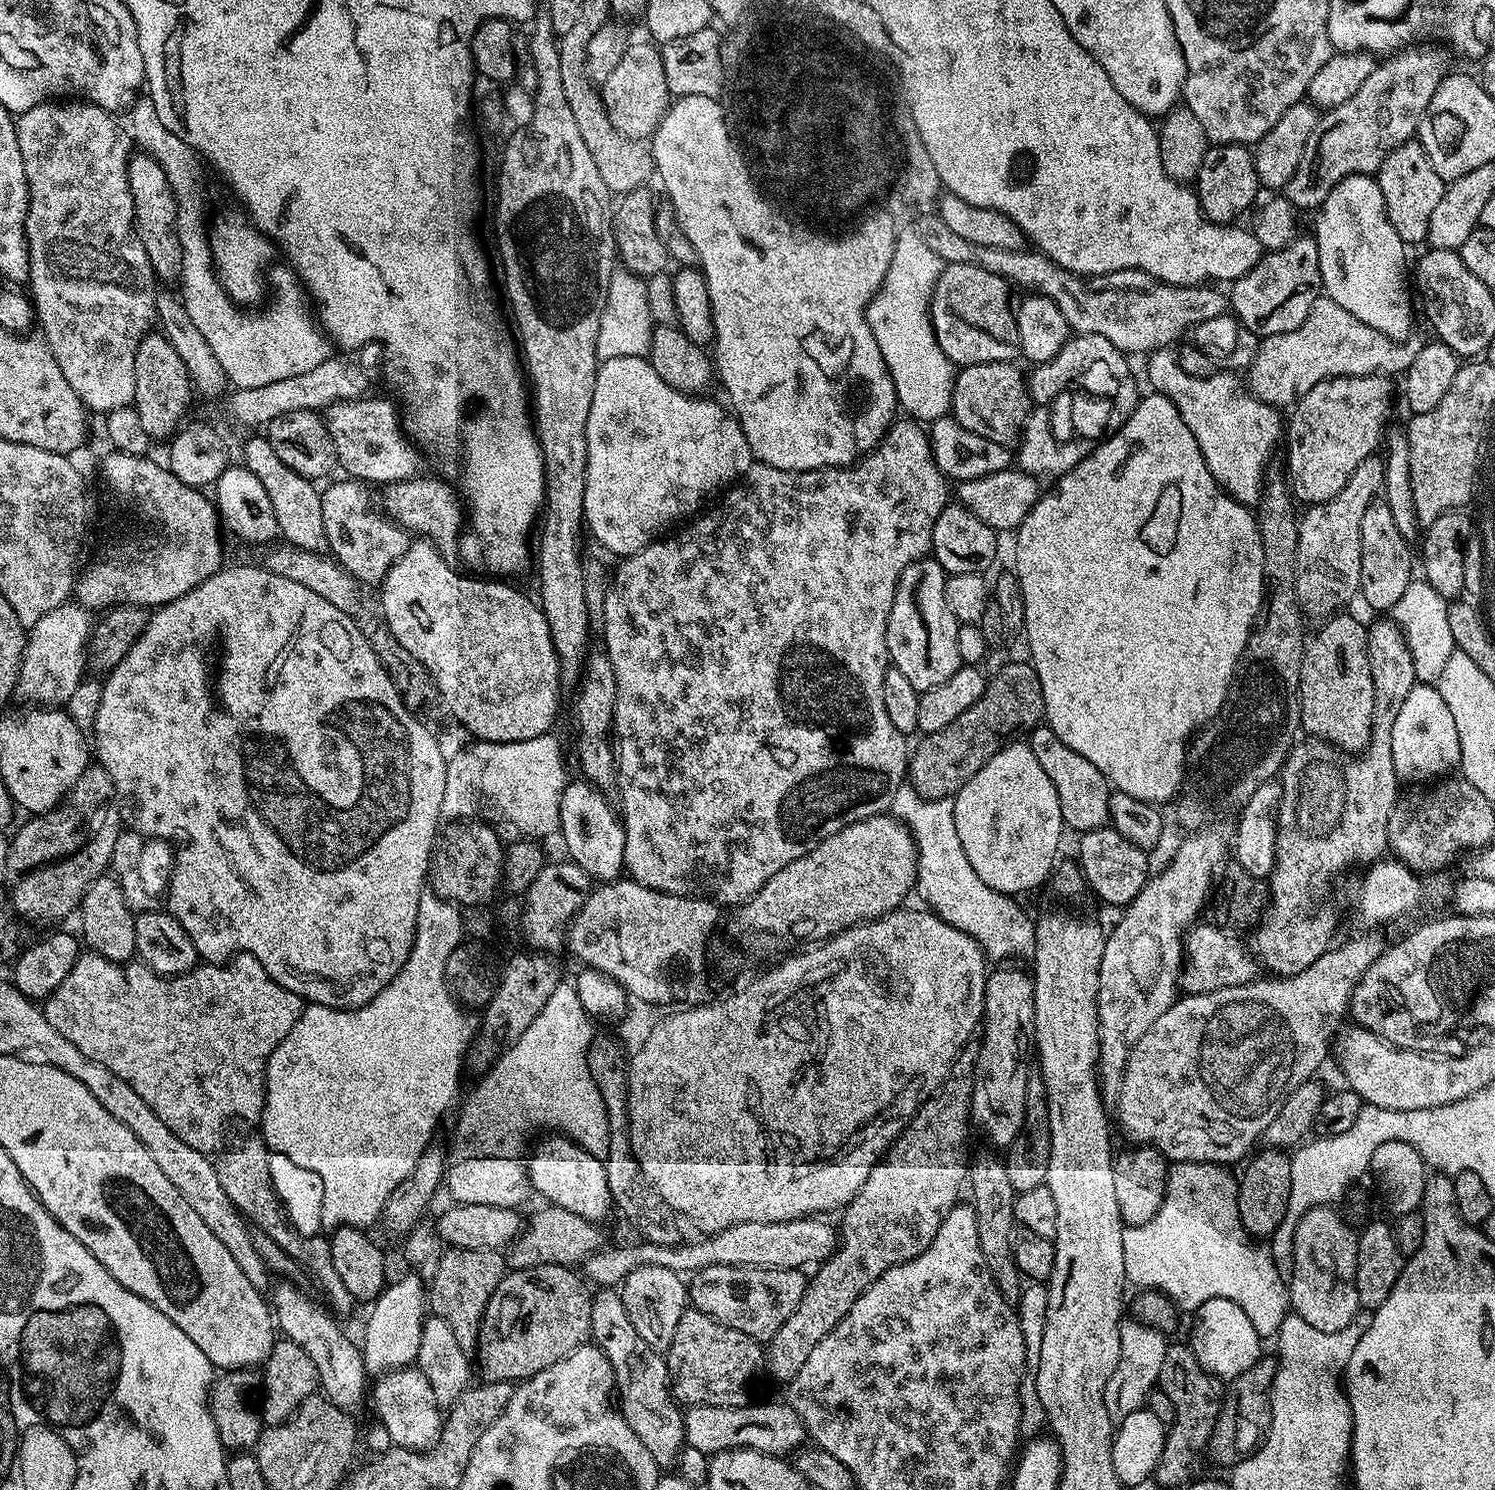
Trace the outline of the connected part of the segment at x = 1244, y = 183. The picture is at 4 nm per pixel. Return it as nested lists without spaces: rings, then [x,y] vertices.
[[[1217,144],[1209,147],[1194,181],[1194,191],[1207,220],[1213,220],[1215,224],[1239,221],[1236,219],[1257,203],[1256,195],[1262,192],[1253,149],[1243,144]]]

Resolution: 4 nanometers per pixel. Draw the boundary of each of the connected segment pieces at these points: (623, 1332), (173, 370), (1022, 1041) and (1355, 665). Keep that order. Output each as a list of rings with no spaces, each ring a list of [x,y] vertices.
[[[605,1288],[592,1296],[590,1310],[592,1323],[591,1339],[597,1348],[606,1354],[616,1379],[615,1395],[618,1397],[618,1411],[624,1421],[638,1434],[638,1442],[650,1450],[650,1458],[654,1458],[657,1469],[672,1470],[676,1467],[676,1459],[680,1457],[684,1443],[684,1412],[672,1395],[667,1359],[653,1350],[634,1330],[634,1322],[626,1314],[624,1300],[619,1291]]]
[[[150,332],[140,340],[134,356],[134,382],[132,404],[149,439],[169,439],[183,423],[181,420],[190,404],[192,387],[185,363],[161,333]]]
[[[1000,966],[989,971],[984,991],[982,1032],[984,1041],[978,1044],[976,1069],[972,1079],[972,1124],[984,1131],[984,1136],[997,1149],[1007,1149],[1016,1141],[1024,1126],[1026,1086],[1030,1069],[1028,1059],[1034,1056],[1034,986],[1031,975],[1020,966]]]
[[[1333,615],[1316,632],[1316,637],[1307,641],[1304,657],[1300,663],[1300,727],[1309,737],[1325,740],[1328,744],[1340,749],[1344,754],[1359,754],[1368,747],[1372,737],[1372,715],[1374,714],[1374,678],[1370,674],[1370,658],[1368,657],[1368,628],[1360,620],[1352,616]]]

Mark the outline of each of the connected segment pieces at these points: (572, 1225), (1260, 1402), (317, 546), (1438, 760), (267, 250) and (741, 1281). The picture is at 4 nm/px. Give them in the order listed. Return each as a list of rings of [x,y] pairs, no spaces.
[[[543,1206],[532,1216],[532,1221],[527,1221],[526,1227],[516,1237],[515,1241],[506,1249],[506,1264],[509,1269],[533,1268],[534,1266],[546,1266],[547,1264],[561,1264],[563,1268],[583,1265],[588,1256],[592,1256],[605,1247],[604,1236],[600,1233],[599,1223],[582,1218],[565,1208],[555,1206]]]
[[[1264,1354],[1254,1362],[1254,1366],[1250,1366],[1250,1370],[1242,1370],[1242,1374],[1227,1381],[1225,1388],[1228,1389],[1223,1389],[1220,1413],[1206,1449],[1207,1455],[1212,1455],[1214,1463],[1234,1466],[1259,1448],[1260,1441],[1268,1433],[1272,1417],[1268,1390],[1272,1386],[1276,1365],[1277,1361],[1273,1357],[1271,1360],[1268,1354]]]
[[[267,435],[252,436],[244,444],[243,467],[249,468],[254,475],[266,486],[266,494],[274,505],[274,518],[278,518],[280,536],[295,548],[319,552],[328,552],[326,526],[322,526],[322,502],[320,501],[321,489],[313,481],[302,474],[290,470],[274,449],[270,447]]]
[[[1418,682],[1410,694],[1406,694],[1406,702],[1402,702],[1402,710],[1398,710],[1398,718],[1394,722],[1394,735],[1390,743],[1394,750],[1394,770],[1401,781],[1432,782],[1447,777],[1452,772],[1451,768],[1459,765],[1458,726],[1454,726],[1454,718],[1446,707],[1446,701],[1435,686]]]
[[[233,208],[218,213],[216,221],[211,221],[208,242],[212,245],[212,262],[229,298],[240,306],[256,306],[261,303],[260,295],[263,292],[265,295],[266,277],[277,259],[278,249],[252,225],[243,211]]]
[[[712,1265],[695,1273],[687,1285],[691,1307],[702,1314],[722,1322],[727,1328],[742,1330],[742,1334],[753,1336],[756,1340],[767,1342],[778,1334],[782,1322],[794,1314],[798,1302],[802,1302],[804,1292],[808,1288],[809,1277],[803,1276],[801,1269],[759,1268],[746,1265]]]

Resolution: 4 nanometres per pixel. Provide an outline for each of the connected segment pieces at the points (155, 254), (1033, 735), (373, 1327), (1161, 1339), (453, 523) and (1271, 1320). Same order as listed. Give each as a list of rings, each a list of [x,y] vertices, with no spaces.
[[[136,154],[128,162],[128,181],[130,194],[134,198],[134,222],[136,233],[146,250],[146,258],[150,258],[152,275],[157,281],[175,285],[182,270],[182,246],[178,246],[176,233],[176,199],[172,193],[170,182],[166,182],[166,174],[162,174],[162,166],[154,162],[147,154]]]
[[[1047,726],[1033,728],[1026,742],[1030,746],[1030,750],[1034,750],[1034,758],[1038,758],[1042,770],[1046,770],[1046,778],[1050,778],[1050,782],[1054,782],[1054,790],[1058,790],[1058,806],[1062,806],[1062,818],[1065,825],[1071,831],[1073,828],[1076,834],[1105,827],[1109,823],[1108,811],[1113,789],[1110,787],[1108,779],[1102,774],[1102,770],[1098,770],[1098,766],[1094,766],[1094,762],[1086,762],[1086,758],[1082,758],[1082,754],[1074,754],[1074,750],[1070,750],[1070,746],[1066,746],[1062,742],[1062,738],[1058,738],[1058,734],[1054,734],[1054,730]]]
[[[415,1274],[407,1275],[393,1284],[391,1281],[371,1305],[372,1313],[368,1316],[362,1339],[364,1371],[369,1377],[379,1378],[385,1373],[416,1364],[426,1319],[426,1284]]]
[[[1128,1318],[1120,1326],[1120,1353],[1118,1366],[1110,1374],[1110,1382],[1104,1387],[1106,1414],[1113,1422],[1126,1419],[1130,1414],[1141,1411],[1147,1405],[1148,1395],[1157,1387],[1162,1370],[1162,1358],[1166,1358],[1169,1341],[1165,1333],[1143,1324],[1135,1318]]]
[[[420,479],[398,480],[393,484],[383,485],[382,511],[389,520],[395,520],[405,532],[416,538],[431,540],[444,557],[452,558],[455,552],[457,555],[458,545],[462,540],[462,529],[466,524],[465,517],[464,520],[460,517],[461,501],[457,493],[452,493],[446,485],[439,484],[436,480]]]
[[[1173,1163],[1169,1167],[1166,1194],[1158,1214],[1154,1214],[1150,1222],[1124,1229],[1124,1279],[1129,1285],[1137,1284],[1137,1289],[1163,1292],[1180,1310],[1195,1310],[1202,1306],[1202,1302],[1210,1302],[1210,1298],[1230,1298],[1230,1302],[1242,1306],[1242,1314],[1250,1318],[1250,1323],[1261,1338],[1272,1338],[1290,1315],[1288,1285],[1278,1274],[1271,1251],[1249,1236],[1242,1226],[1236,1201],[1238,1180],[1228,1172],[1231,1171],[1227,1167],[1218,1164]]]

